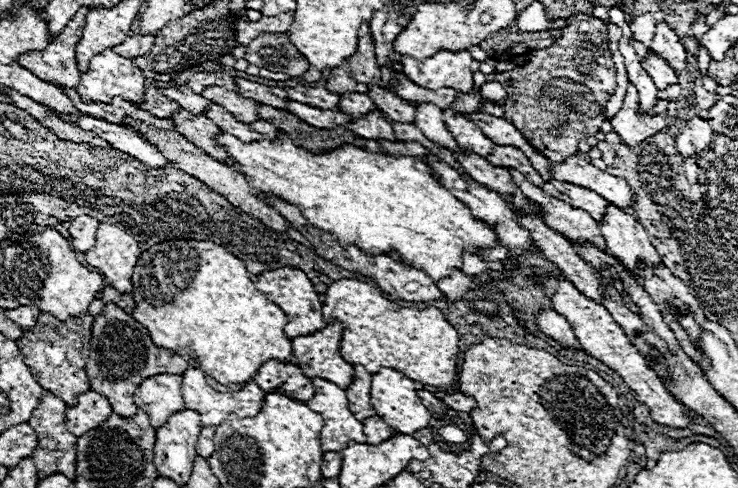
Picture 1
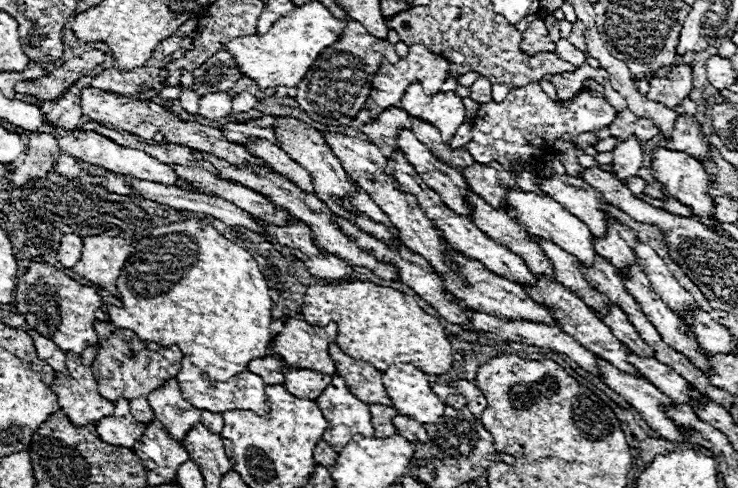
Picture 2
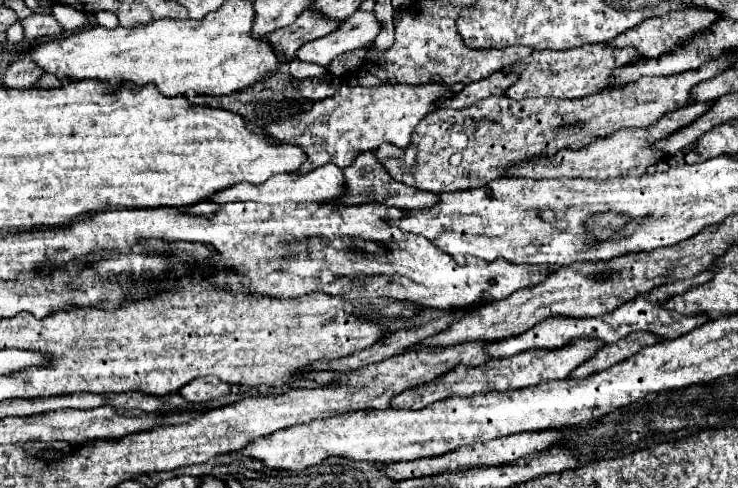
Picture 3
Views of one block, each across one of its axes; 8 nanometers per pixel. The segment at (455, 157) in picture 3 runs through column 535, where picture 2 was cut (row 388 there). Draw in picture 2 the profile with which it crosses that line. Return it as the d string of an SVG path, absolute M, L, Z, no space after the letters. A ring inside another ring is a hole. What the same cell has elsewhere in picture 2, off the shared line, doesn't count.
M96 320L94 328L100 344L96 360L92 362L90 370L96 376L100 396L104 396L110 402L126 398L130 402L130 410L136 420L144 424L152 422L154 412L148 404L148 394L180 372L180 362L182 362L180 348L164 348L154 342L142 342L132 330L116 328L112 322Z

